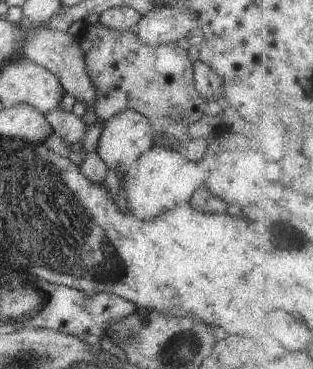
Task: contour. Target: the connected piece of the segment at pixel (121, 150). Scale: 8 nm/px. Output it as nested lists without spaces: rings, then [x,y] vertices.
[[[126,109],[102,123],[98,152],[110,171],[124,174],[130,163],[155,144],[155,132],[142,113]]]

